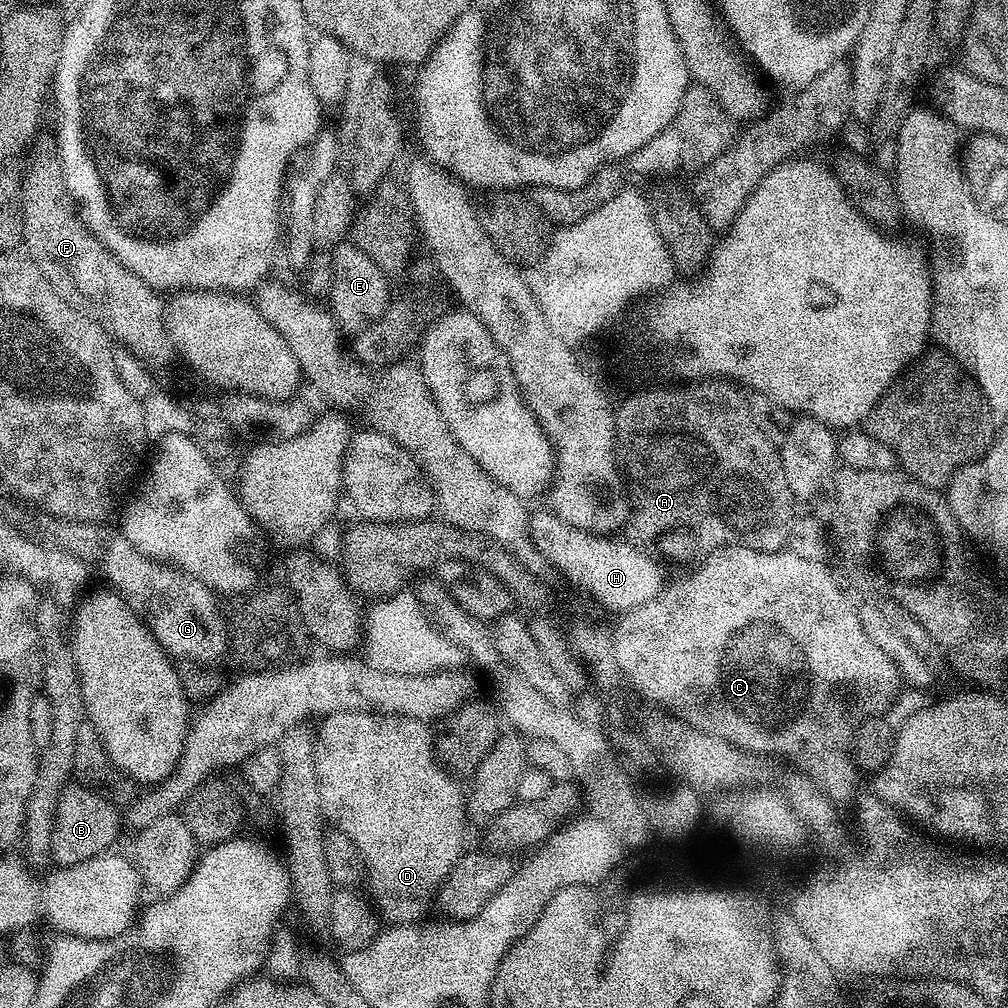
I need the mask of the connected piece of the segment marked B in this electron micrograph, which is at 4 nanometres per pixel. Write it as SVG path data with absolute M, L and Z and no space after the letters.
M69 783L68 787L62 790L62 798L58 798L56 816L54 818L54 830L52 831L52 846L50 855L56 859L55 863L60 866L70 864L81 864L95 856L103 856L109 851L108 848L120 836L120 820L122 824L122 812L117 805L111 804L106 798L94 794L88 788L79 783Z

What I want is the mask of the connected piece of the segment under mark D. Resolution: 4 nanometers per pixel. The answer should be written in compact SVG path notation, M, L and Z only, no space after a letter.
M339 712L333 716L323 717L319 724L320 733L318 731L315 733L314 741L323 815L336 823L333 824L335 831L346 834L346 838L350 838L354 842L354 846L358 846L358 854L364 860L366 885L368 884L369 890L372 891L371 899L374 901L379 915L396 926L419 921L416 919L427 910L428 904L430 908L436 893L440 891L441 882L448 877L452 867L459 862L462 849L465 847L465 845L463 846L464 824L466 825L465 793L462 788L460 792L459 786L455 784L457 781L442 767L436 754L434 732L428 729L431 727L423 720L415 720L409 716L381 716L375 712Z

